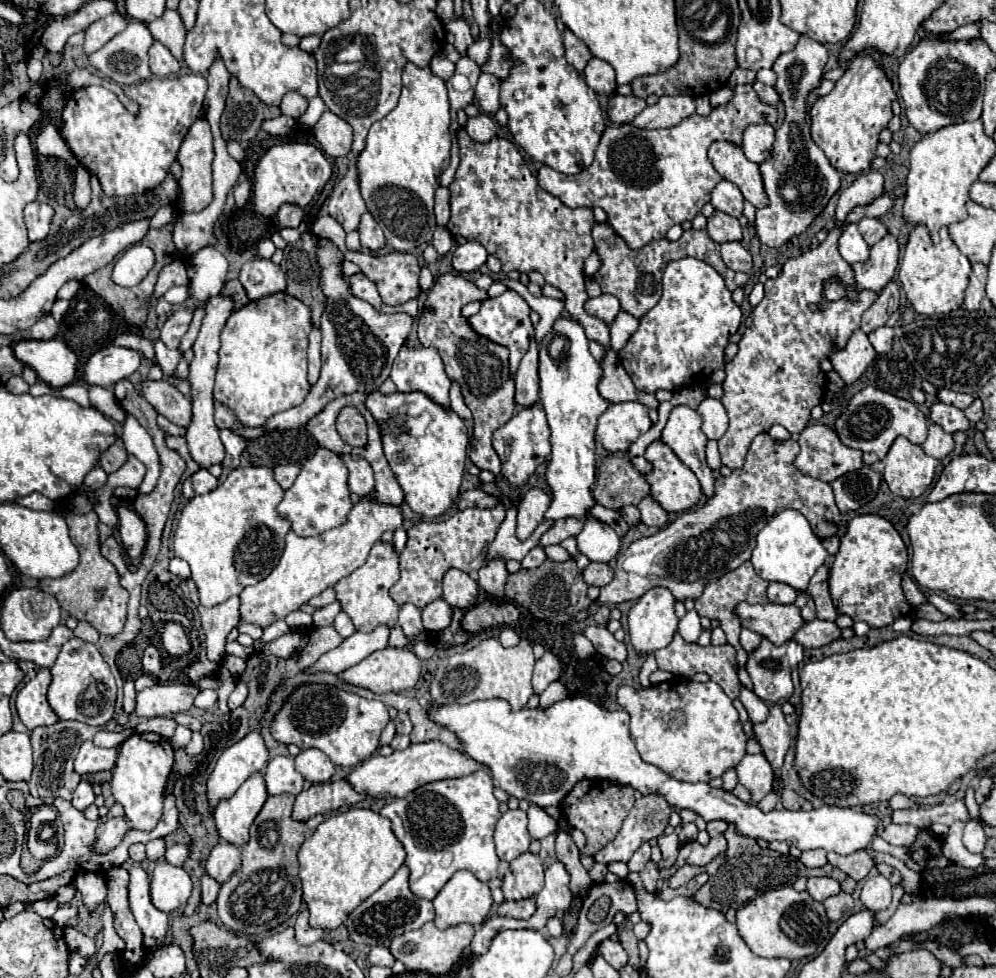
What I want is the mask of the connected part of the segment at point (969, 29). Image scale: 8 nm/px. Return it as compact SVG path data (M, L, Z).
M967 24L967 26L961 26L945 36L941 36L941 40L973 40L979 36L979 28L975 24Z

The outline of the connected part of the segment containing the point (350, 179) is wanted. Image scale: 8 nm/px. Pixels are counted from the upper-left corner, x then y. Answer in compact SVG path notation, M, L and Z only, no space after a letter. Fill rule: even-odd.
M355 158L349 166L347 176L335 186L331 198L329 198L329 214L343 226L345 232L357 230L359 218L367 212L367 206L359 194L359 184L357 184L357 168L355 168Z

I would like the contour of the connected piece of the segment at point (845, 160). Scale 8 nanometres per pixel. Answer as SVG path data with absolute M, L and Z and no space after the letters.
M859 54L849 60L847 72L837 80L833 92L811 106L811 136L833 168L845 174L869 170L879 144L879 132L881 128L887 128L887 122L893 116L891 102L895 98L897 94L891 80L871 56Z

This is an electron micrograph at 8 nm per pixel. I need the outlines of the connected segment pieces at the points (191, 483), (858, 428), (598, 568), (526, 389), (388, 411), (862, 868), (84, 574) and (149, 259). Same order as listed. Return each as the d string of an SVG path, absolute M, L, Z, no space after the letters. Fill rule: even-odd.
M199 470L199 472L195 472L193 476L189 476L185 482L183 482L183 496L187 498L187 500L191 500L191 498L195 498L195 496L199 496L199 494L207 494L207 492L211 492L211 490L215 490L217 488L217 478L215 476L211 476L209 474L209 470Z
M867 386L849 400L847 410L837 418L833 430L845 446L861 450L863 464L871 466L877 460L885 458L885 454L889 452L889 448L897 436L905 436L913 444L923 444L927 438L927 418L917 408L915 402L901 400L893 394L887 394L873 386Z
M591 562L585 572L583 572L583 578L589 586L605 586L613 580L613 568L609 564L601 564L601 562Z
M531 338L531 348L523 356L519 370L515 372L515 404L521 408L529 408L539 402L539 374L537 374L537 356L539 346Z
M371 392L365 400L367 410L381 426L387 462L403 488L407 506L427 518L437 518L451 508L459 496L467 462L467 428L463 420L447 408L433 404L421 392L381 394Z
M865 850L847 854L847 856L839 856L839 854L831 852L831 854L827 854L827 860L829 860L829 864L837 866L841 872L845 872L853 880L863 880L869 874L869 870L873 868L873 860Z
M89 512L85 516L69 514L67 524L71 530L71 538L75 546L79 548L79 566L69 574L61 578L43 578L39 582L39 588L51 596L57 598L63 610L67 610L69 616L73 616L79 622L91 624L101 634L119 634L123 630L125 618L127 618L127 590L119 584L119 574L115 566L101 556L99 550L99 536L97 536L97 514Z
M135 244L123 252L123 256L115 262L113 282L119 286L137 286L153 268L155 254L149 246Z

